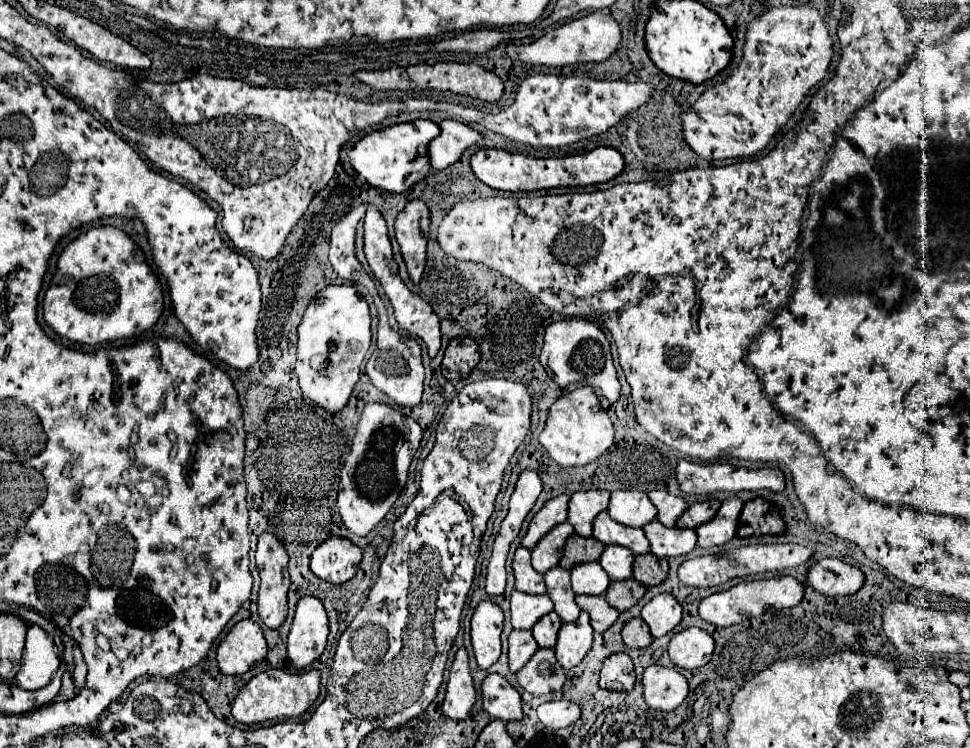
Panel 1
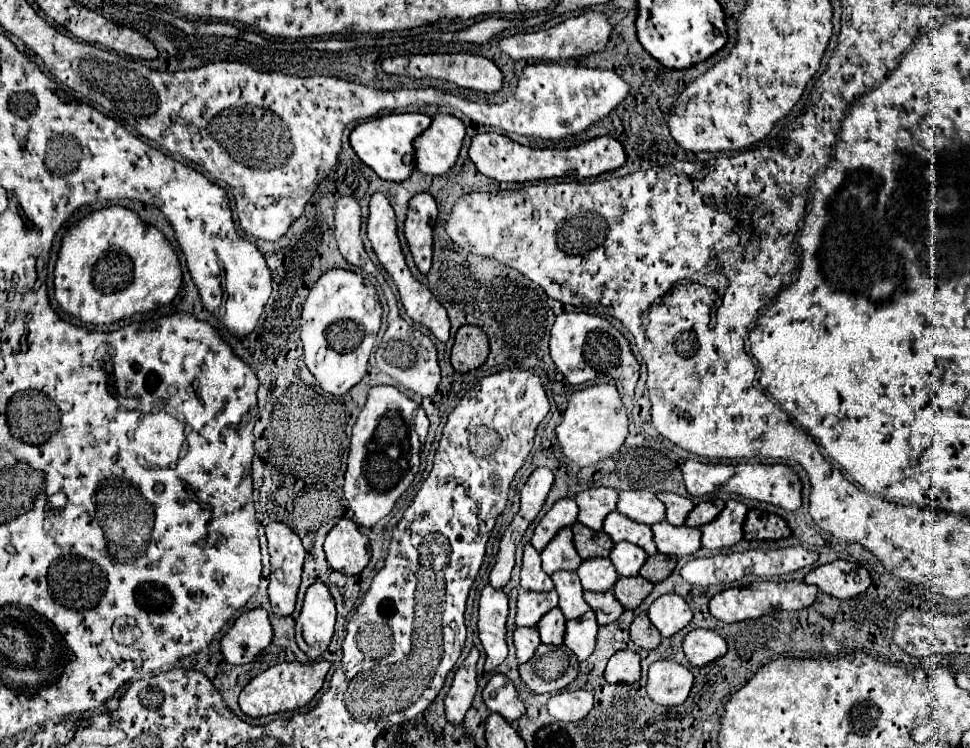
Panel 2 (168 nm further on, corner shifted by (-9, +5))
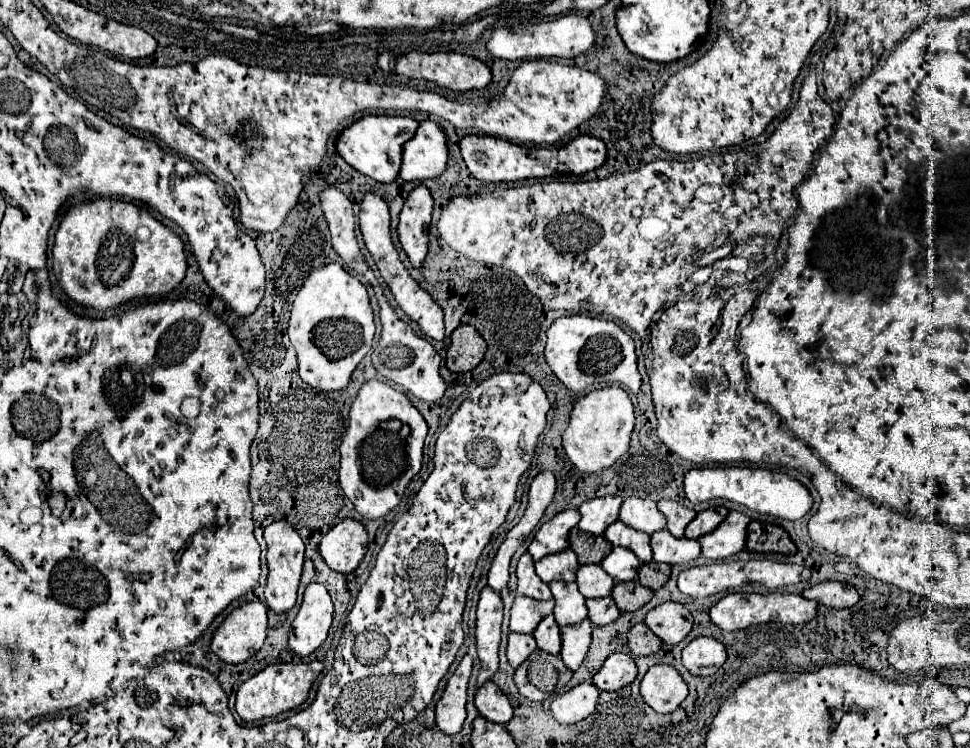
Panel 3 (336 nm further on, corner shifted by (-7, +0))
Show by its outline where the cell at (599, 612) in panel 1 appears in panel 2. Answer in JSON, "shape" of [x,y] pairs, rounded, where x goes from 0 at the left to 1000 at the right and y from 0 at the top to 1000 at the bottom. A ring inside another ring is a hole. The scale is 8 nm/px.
{"shape":[[[602,790],[602,803],[612,814],[619,836],[627,836],[627,833],[635,830],[643,817],[641,806],[633,798],[631,790],[623,790],[623,793]]]}

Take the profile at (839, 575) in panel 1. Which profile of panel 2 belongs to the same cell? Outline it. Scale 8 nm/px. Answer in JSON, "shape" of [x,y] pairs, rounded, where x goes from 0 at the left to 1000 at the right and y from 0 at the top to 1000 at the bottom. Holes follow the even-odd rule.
{"shape":[[[858,750],[854,755],[841,758],[835,763],[829,774],[835,782],[841,782],[849,793],[864,798],[864,801],[876,801],[887,793],[891,793],[897,785],[897,766],[889,755],[880,750]]]}

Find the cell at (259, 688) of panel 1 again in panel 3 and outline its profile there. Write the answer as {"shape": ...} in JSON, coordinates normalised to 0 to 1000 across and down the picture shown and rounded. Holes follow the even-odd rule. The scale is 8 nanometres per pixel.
{"shape":[[[324,882],[318,888],[278,888],[264,904],[256,906],[243,925],[243,952],[249,963],[268,963],[268,960],[282,960],[295,949],[307,947],[320,925],[322,912],[332,898],[334,888]]]}

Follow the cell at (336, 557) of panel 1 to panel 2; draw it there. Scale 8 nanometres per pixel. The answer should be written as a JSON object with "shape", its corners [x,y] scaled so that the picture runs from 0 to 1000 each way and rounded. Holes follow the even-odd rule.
{"shape":[[[351,694],[334,723],[336,750],[344,763],[355,769],[369,769],[381,750],[379,721],[369,710],[369,702]]]}

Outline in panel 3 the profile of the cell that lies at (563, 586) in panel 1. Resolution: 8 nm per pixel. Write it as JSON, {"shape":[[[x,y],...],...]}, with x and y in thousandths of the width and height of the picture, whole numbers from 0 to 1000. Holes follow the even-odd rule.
{"shape":[[[567,778],[567,789],[571,797],[571,826],[575,837],[596,834],[606,824],[604,799],[596,791],[594,778]]]}

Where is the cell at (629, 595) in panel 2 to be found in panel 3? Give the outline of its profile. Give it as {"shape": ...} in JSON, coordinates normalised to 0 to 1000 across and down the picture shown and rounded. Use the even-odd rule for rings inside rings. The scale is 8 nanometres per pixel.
{"shape":[[[658,775],[639,778],[639,781],[633,781],[631,786],[631,799],[641,818],[656,818],[658,813],[664,810],[664,805],[670,805],[672,797],[674,791],[662,783]]]}

